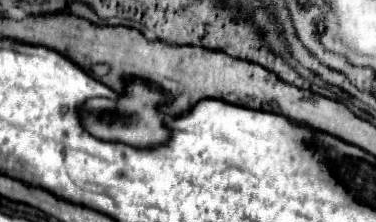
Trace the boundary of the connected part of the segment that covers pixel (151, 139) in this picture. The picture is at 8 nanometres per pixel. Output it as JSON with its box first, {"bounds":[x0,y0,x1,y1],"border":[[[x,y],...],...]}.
{"bounds":[81,82,169,148],"border":[[[133,82],[133,86],[129,86],[129,94],[121,96],[119,100],[93,98],[85,102],[81,108],[81,118],[83,126],[97,138],[125,142],[137,148],[163,144],[169,136],[169,130],[163,126],[161,112],[157,110],[157,94],[153,94],[153,90],[145,90],[145,86],[137,86],[137,82]]]}

